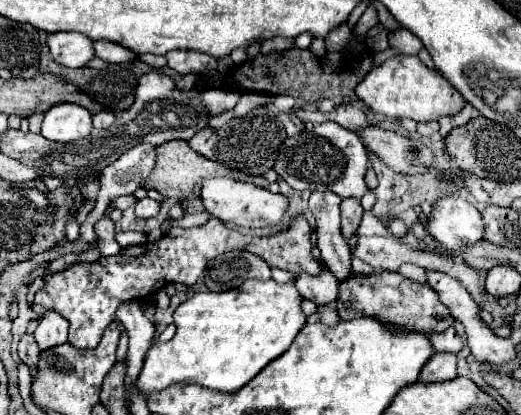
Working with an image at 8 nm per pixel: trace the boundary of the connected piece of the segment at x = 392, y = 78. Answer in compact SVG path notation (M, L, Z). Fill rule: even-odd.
M398 55L374 67L356 87L356 95L374 113L394 119L410 117L414 121L438 121L444 115L452 117L466 105L464 97L450 85L450 81L442 73L428 69L418 57L406 57L406 55Z

